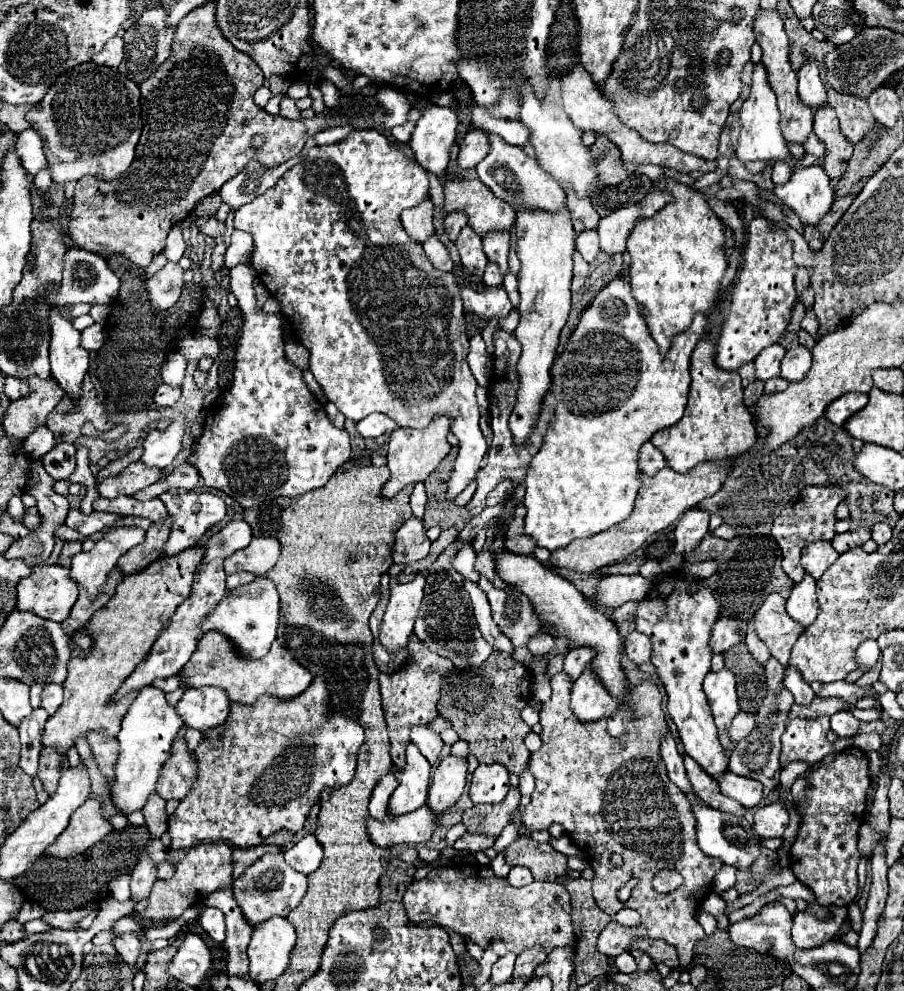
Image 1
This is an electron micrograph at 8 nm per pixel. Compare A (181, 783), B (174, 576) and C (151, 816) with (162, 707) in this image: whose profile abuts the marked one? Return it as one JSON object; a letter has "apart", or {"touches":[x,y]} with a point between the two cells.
{"A":{"touches":[167,759]},"B":{"touches":[125,713]},"C":{"touches":[146,800]}}

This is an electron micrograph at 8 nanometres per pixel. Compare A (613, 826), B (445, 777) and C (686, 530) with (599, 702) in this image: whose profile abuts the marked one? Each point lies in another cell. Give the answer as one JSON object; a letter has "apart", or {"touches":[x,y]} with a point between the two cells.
{"A":{"touches":[577,717]},"B":"apart","C":"apart"}

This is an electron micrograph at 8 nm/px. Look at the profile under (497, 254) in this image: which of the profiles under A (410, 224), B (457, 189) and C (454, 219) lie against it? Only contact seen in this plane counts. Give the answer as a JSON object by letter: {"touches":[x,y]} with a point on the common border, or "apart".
{"A":"apart","B":{"touches":[495,230]},"C":"apart"}

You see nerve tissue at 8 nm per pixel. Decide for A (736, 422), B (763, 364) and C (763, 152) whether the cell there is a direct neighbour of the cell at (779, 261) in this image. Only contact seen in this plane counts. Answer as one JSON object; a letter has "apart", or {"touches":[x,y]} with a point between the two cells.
{"A":{"touches":[718,365]},"B":{"touches":[763,349]},"C":"apart"}

